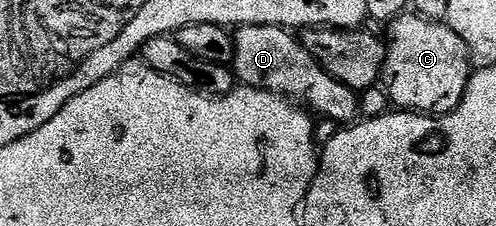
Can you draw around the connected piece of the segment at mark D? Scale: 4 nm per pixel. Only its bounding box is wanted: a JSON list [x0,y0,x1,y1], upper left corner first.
[233,24,360,126]

